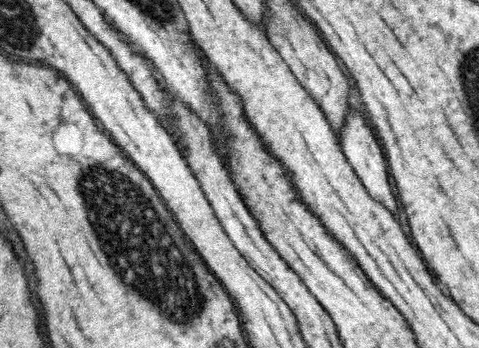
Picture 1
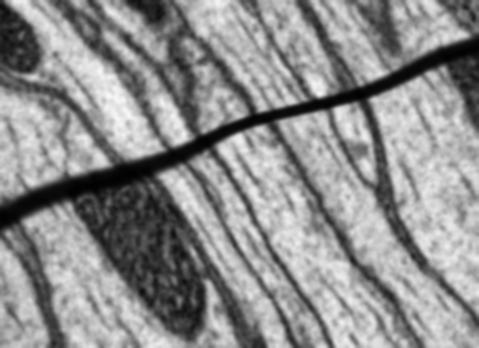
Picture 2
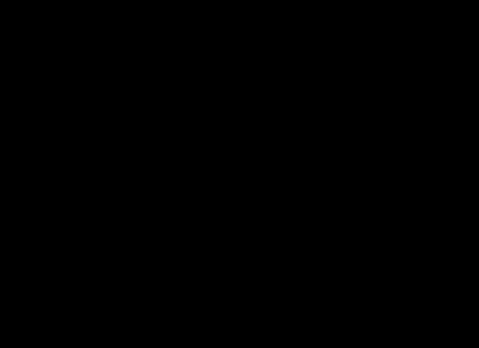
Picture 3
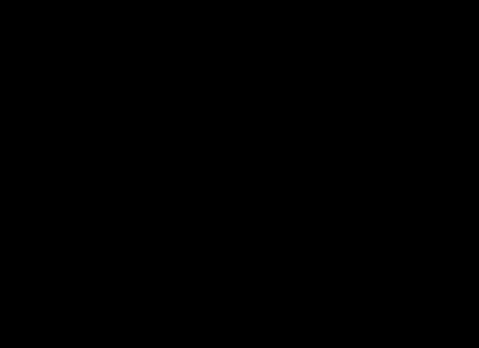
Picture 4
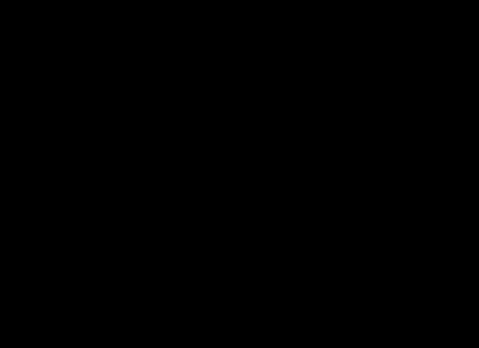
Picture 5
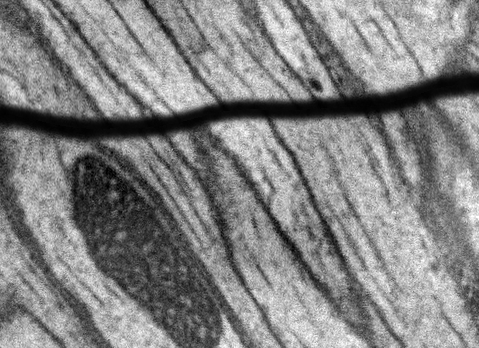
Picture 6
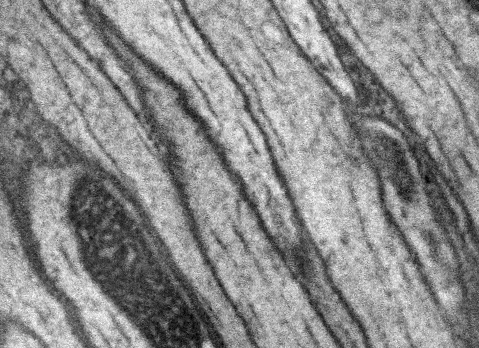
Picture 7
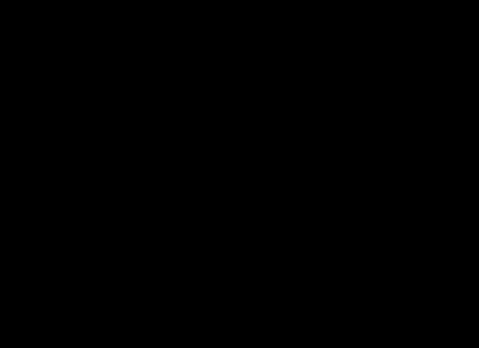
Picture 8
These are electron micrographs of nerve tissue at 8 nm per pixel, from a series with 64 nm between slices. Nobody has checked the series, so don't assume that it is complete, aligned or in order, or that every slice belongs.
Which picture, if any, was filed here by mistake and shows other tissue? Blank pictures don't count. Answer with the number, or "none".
none

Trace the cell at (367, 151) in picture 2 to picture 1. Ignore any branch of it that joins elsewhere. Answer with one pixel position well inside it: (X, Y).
(358, 141)

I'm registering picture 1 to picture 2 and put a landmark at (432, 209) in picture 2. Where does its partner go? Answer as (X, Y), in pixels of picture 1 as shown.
(441, 224)

